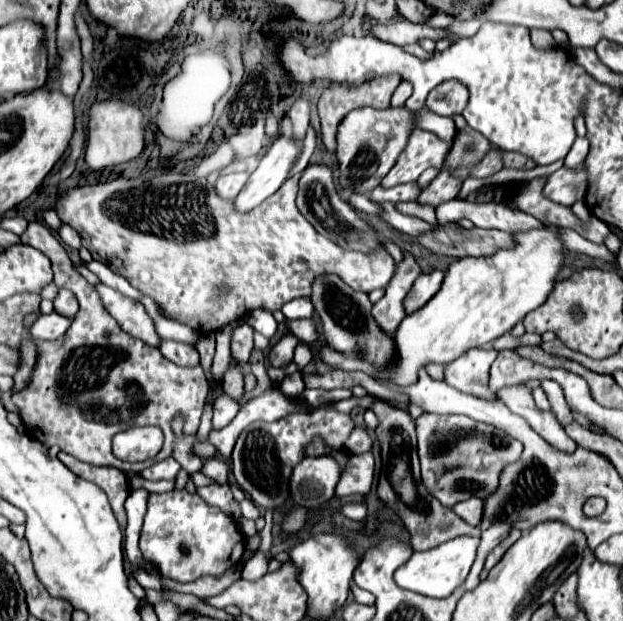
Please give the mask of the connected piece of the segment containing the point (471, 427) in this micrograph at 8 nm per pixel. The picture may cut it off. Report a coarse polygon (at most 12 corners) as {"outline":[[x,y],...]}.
{"outline":[[422,413],[424,487],[446,507],[498,489],[522,453],[464,415]]}

